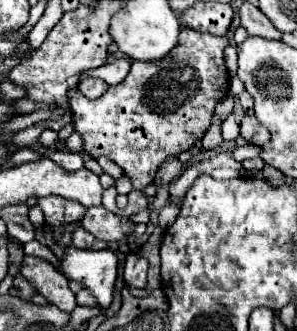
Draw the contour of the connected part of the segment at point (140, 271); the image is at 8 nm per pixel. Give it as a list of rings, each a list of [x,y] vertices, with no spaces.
[[[129,253],[125,259],[123,275],[129,285],[143,289],[147,285],[147,259],[139,253]]]

